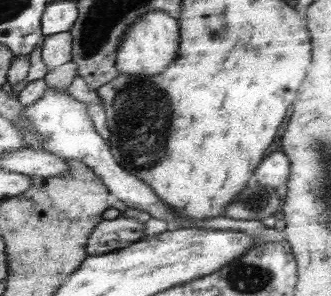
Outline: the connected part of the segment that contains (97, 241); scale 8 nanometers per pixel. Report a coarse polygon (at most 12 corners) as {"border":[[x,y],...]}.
{"border":[[123,215],[103,219],[87,245],[91,256],[144,239],[144,223]]}

